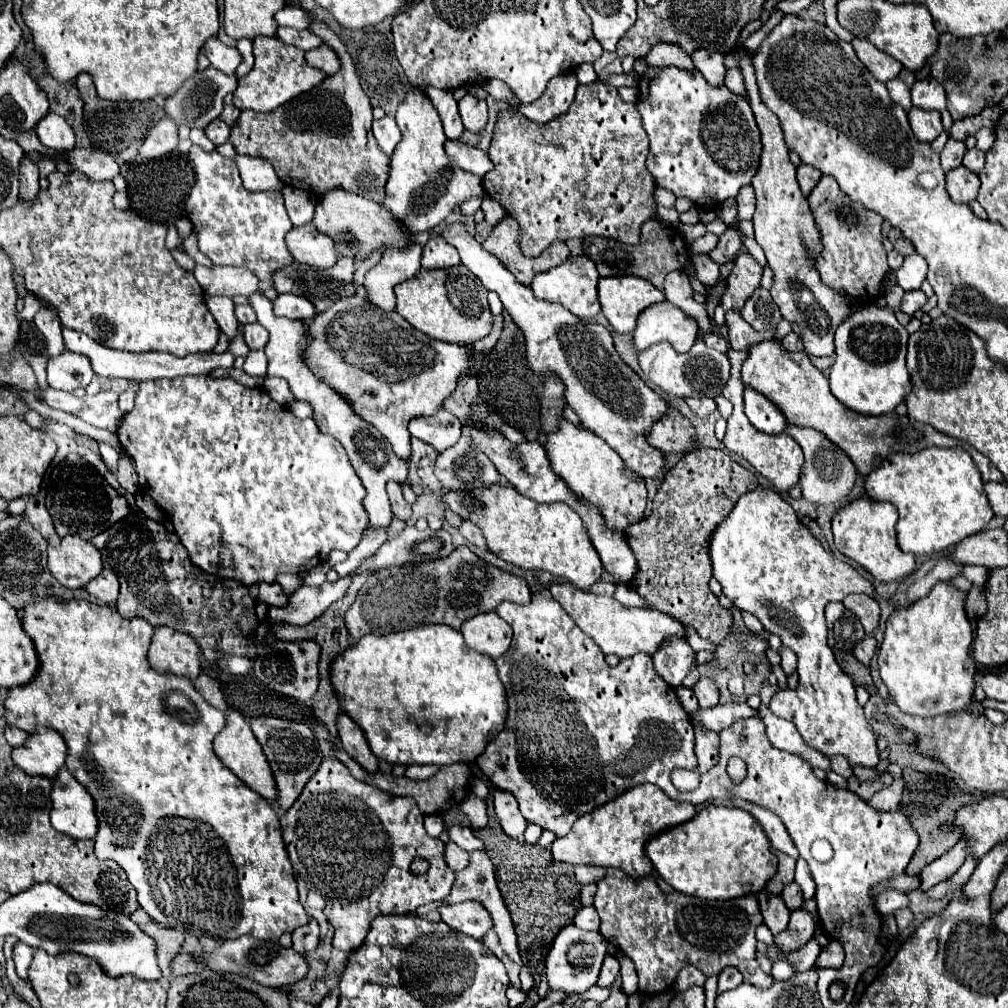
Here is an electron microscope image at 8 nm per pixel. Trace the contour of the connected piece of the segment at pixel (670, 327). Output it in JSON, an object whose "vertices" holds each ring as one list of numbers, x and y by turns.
{"vertices":[[664,300,658,306,648,306,638,316,632,336,636,352,648,350,660,342,672,344,676,352,688,352,696,342,698,324,678,306,672,306]]}

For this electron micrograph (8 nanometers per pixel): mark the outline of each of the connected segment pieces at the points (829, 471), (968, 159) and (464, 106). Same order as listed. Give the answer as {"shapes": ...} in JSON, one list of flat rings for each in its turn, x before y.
{"shapes":[[[788,426,786,432,800,444,800,448,804,450,806,462,800,474,800,486,802,486,802,498,806,498,808,502,820,506,828,506,828,504,838,504,842,502,850,490,854,488,854,482,858,478,856,466,850,462,850,458,838,450,838,446,834,446,824,434,818,434,816,430,810,428,794,428]],[[970,148,966,152,966,156,964,156,964,166,970,168,972,172,976,172,976,174,978,174,978,170,984,168,984,162,986,162,984,160,984,152,978,150,978,148]],[[472,94,464,96,460,102,460,116,462,116,462,124,468,132,482,132,486,122,488,122,488,108,486,108,486,102,484,100,478,100,474,98]]]}

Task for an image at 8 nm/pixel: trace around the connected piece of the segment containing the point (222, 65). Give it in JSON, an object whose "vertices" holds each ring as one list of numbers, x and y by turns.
{"vertices":[[210,38,210,40,204,44,202,52,204,52,206,58,210,60,210,64,212,64,216,70,224,72,224,74,234,74,234,72,236,72,236,66,242,62,240,52,238,52,236,48,226,46,226,44,220,42,218,38]]}

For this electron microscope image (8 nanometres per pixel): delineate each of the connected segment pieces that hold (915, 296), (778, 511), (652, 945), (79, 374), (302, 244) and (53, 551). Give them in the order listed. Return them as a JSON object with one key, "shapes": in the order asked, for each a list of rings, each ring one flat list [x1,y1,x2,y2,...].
{"shapes":[[[912,290,912,292,906,292,904,298,902,298,902,312,906,312,908,316,912,316,916,310,922,310,922,306,928,302,926,294,922,290]],[[760,486,748,492,746,498,740,498,734,510,716,526,716,530,710,534,708,554,712,560,712,574,720,582,722,592,732,600,732,604,740,610,754,614,768,634,780,636,782,644,798,656,798,688,776,692,776,696,772,696,770,700,770,710,776,716,790,720,798,728,804,742,820,750,822,754,842,754,850,760,850,764,874,768,878,764,876,736,864,718,862,706,858,706,856,702,856,690,850,676,844,674,834,660,826,638,828,626,824,618,824,606,828,602,840,602,852,592,864,592,872,596,872,584,862,578,850,564,838,560,832,552,824,550,822,544,808,532,808,528,800,524,792,506,782,500,776,490]],[[614,868,606,870,606,876,598,882,598,892,594,896,594,906,600,914,600,934,610,940,616,948,620,948,632,962,636,964,638,972,638,988,644,994,664,994,674,986,674,980,680,972,682,966,692,964,700,968,706,976,710,974,720,974,722,968,726,966,736,966,744,982,750,982,760,988,768,988,774,978,770,974,764,974,762,968,758,966,754,952,756,952,756,938,754,930,762,922,762,914,758,910,758,898,754,894,746,894,740,898,730,898,730,900,714,900,714,902,702,902,686,894,670,892,662,894,660,888,656,886,654,874,648,874,644,878,632,878,626,872]],[[68,350,50,358,46,370,50,388,62,392,74,392,78,388,86,388,94,376,90,360,82,358,82,354,70,354]],[[314,224,292,228,286,234,286,244,296,262,318,266,318,268,330,268,336,264,334,240,318,232]],[[64,536,58,546,48,548,48,568,62,586,84,588,102,572,102,562,90,542,78,536]]]}

